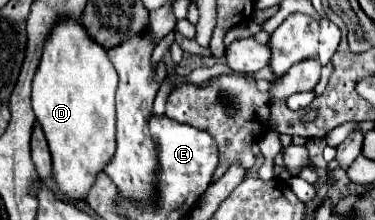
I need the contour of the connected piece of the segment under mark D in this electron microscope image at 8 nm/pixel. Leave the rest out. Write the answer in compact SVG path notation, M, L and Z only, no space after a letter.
M65 19L57 23L49 39L45 41L43 57L33 79L33 111L49 143L53 179L59 191L71 201L87 199L89 189L93 187L99 171L103 171L115 155L115 89L117 73L111 61L107 59L107 51L85 33L79 21Z

